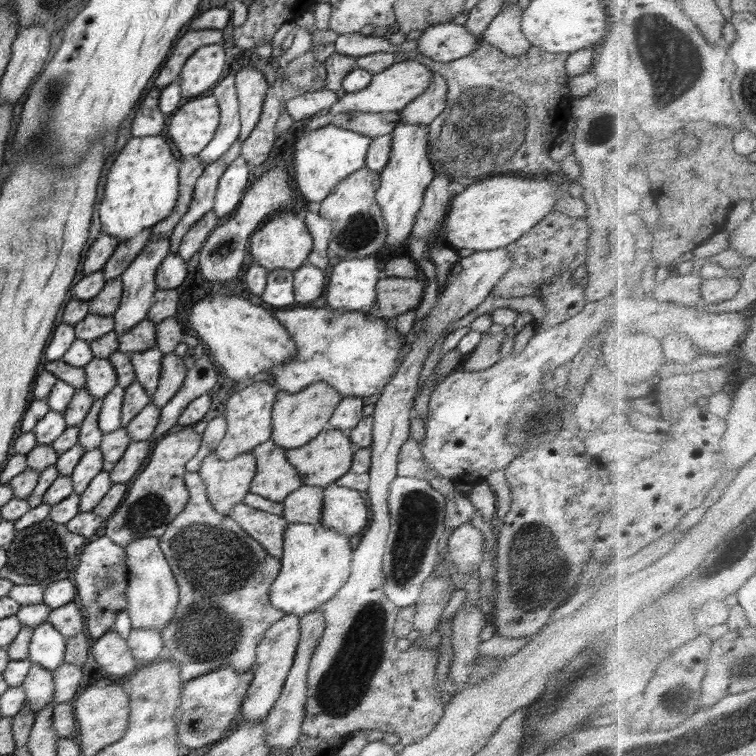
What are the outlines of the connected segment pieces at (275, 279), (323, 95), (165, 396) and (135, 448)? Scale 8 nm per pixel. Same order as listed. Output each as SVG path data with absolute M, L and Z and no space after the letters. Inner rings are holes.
M282 268L268 271L267 283L260 298L270 306L292 306L295 300L293 291L293 271Z
M324 88L287 100L285 111L294 121L301 121L302 119L311 118L313 114L324 110L324 108L330 108L337 100L336 92Z
M168 353L161 360L158 386L152 396L154 407L162 409L167 402L182 388L187 370L185 357Z
M147 440L130 441L128 448L123 452L122 458L109 472L113 484L122 484L132 480L140 472L140 466L144 464L148 454L150 454L150 444L148 444Z

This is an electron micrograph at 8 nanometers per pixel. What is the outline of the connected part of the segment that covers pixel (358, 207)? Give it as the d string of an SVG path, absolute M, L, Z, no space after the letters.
M392 134L372 139L366 154L365 168L347 176L320 204L320 216L327 218L332 225L327 250L329 258L338 257L344 260L371 257L385 244L386 223L382 209L376 203L375 195L380 185L379 172L386 168L391 148Z

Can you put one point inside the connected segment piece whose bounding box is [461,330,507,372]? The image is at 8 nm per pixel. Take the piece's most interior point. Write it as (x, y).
(486, 354)

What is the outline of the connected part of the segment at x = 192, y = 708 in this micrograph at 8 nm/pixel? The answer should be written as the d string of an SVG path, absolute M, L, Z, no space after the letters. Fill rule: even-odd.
M230 666L186 681L181 692L181 703L174 715L179 744L186 752L188 748L202 748L222 741L240 721L241 704L253 680L253 672L239 673Z

